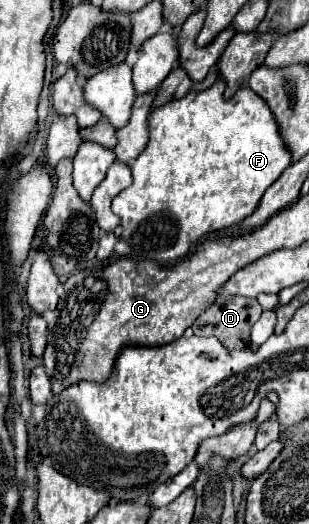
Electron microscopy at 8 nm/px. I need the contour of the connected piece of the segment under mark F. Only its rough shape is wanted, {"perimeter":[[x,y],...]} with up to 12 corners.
{"perimeter":[[225,80],[151,112],[121,238],[155,262],[251,216],[291,164]]}

